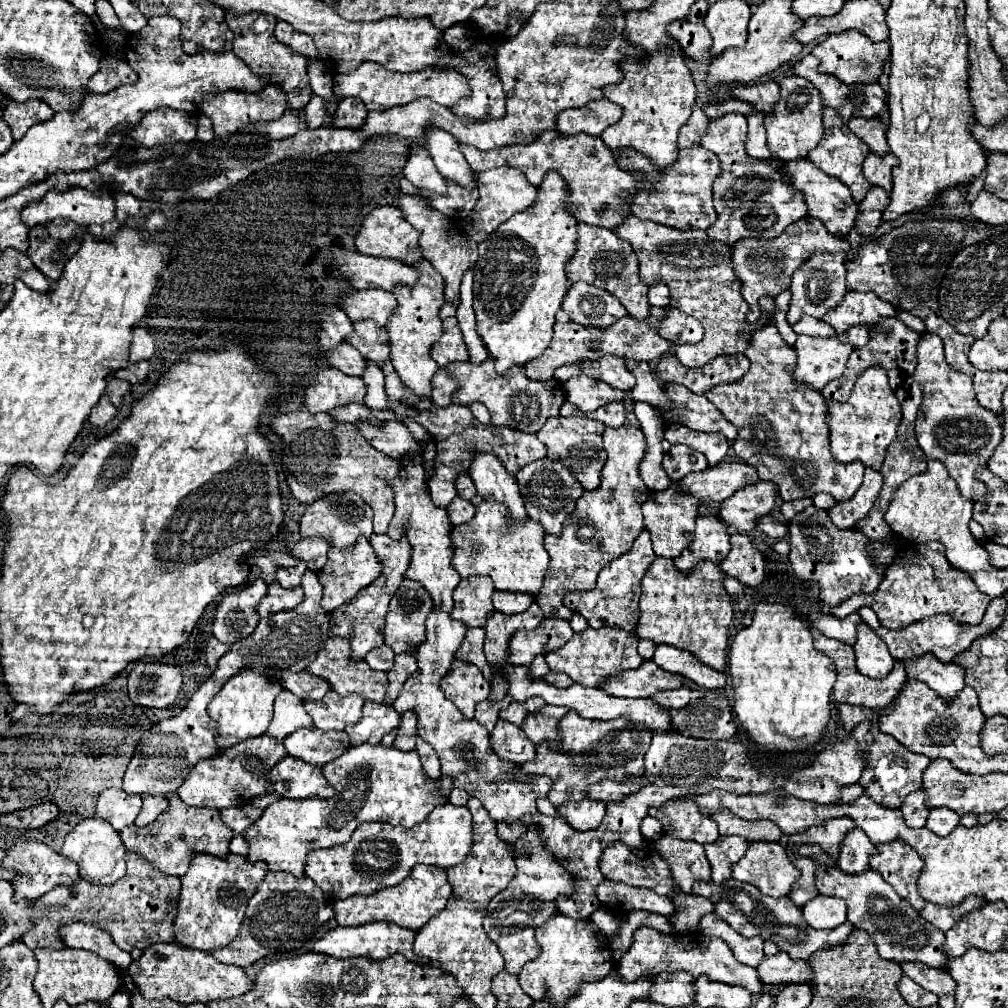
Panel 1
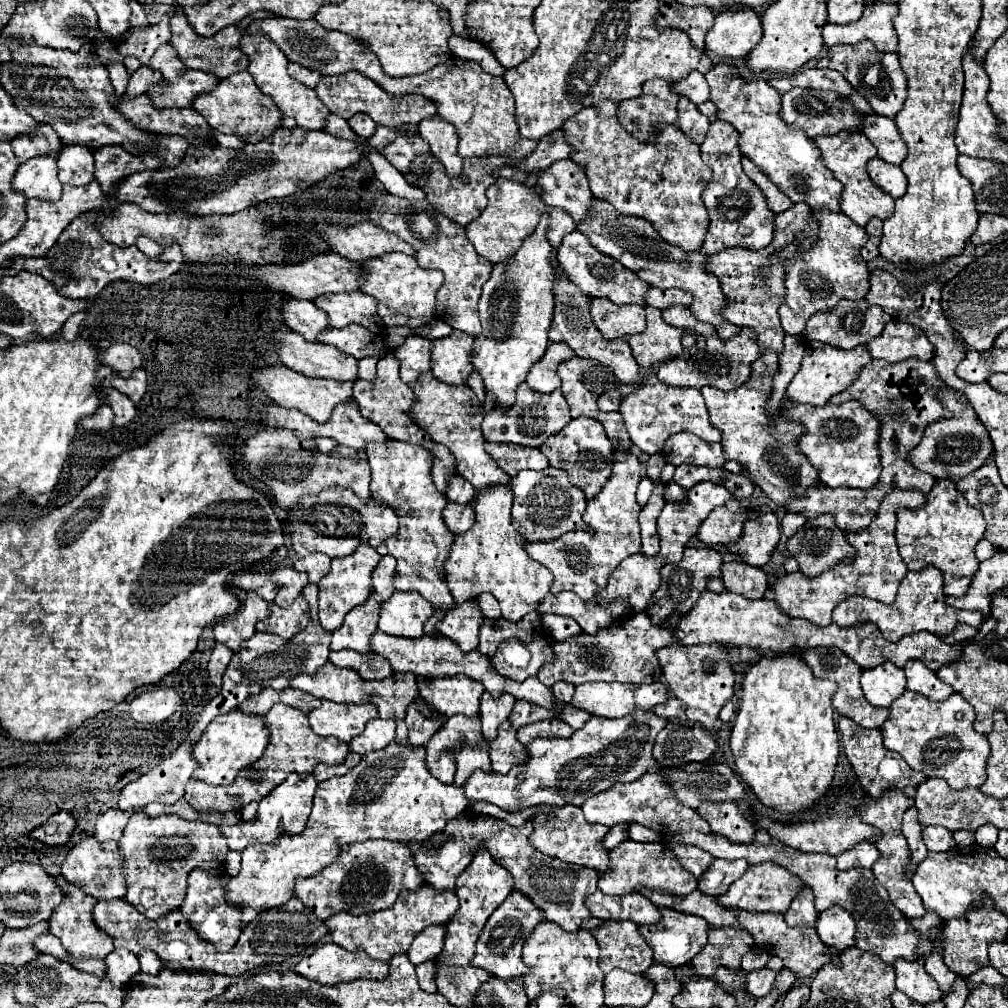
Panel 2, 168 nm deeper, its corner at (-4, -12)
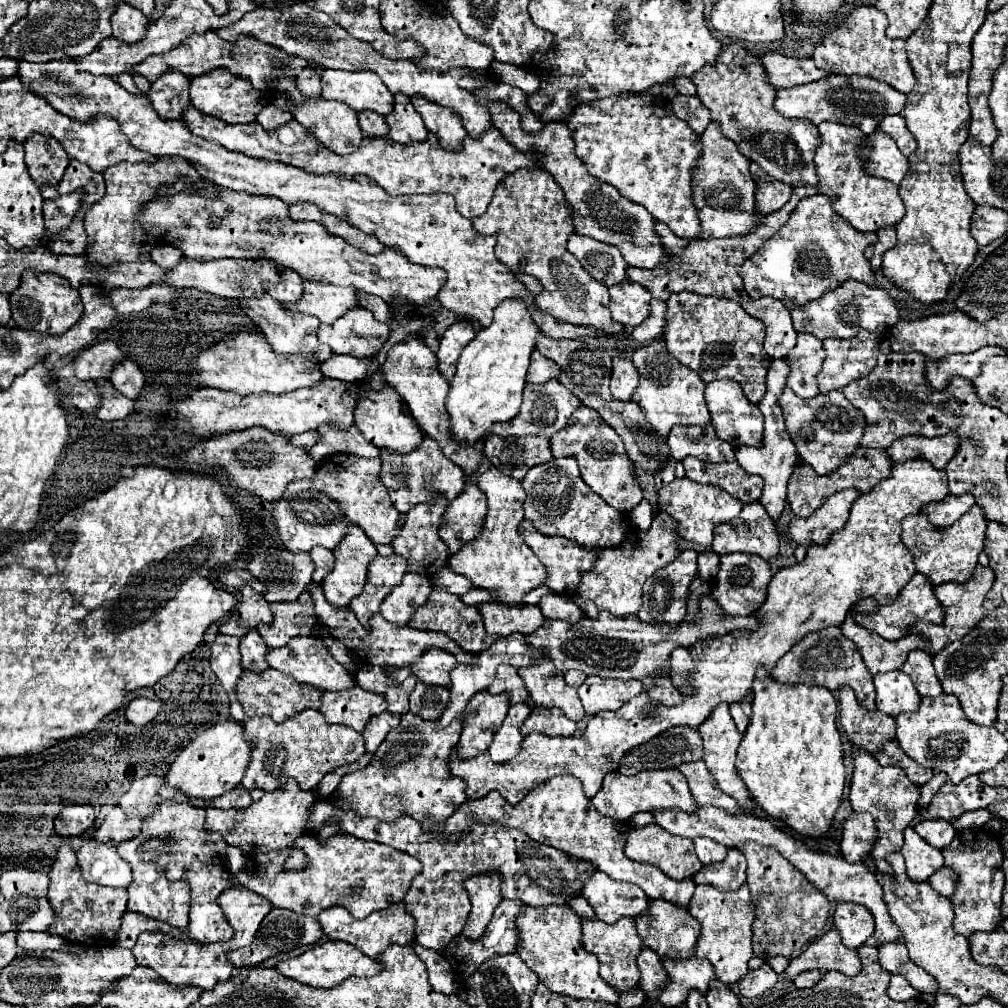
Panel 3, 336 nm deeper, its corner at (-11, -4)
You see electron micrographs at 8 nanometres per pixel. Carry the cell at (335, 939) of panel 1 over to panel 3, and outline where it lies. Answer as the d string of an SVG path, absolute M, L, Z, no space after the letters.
M326 941L314 949L308 949L306 953L294 957L294 959L288 959L288 961L282 961L276 965L278 973L290 977L290 979L296 979L304 985L310 985L310 987L334 987L334 985L340 985L344 979L348 977L372 977L372 975L378 975L382 971L382 965L376 961L376 959L370 959L366 957L362 951L354 949L352 945L348 945L346 941Z

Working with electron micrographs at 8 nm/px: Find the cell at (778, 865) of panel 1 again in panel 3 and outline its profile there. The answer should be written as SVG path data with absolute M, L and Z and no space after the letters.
M748 883L738 891L722 893L712 885L698 885L694 901L690 901L688 911L702 925L700 939L696 943L696 957L708 959L714 965L716 977L726 985L736 985L748 973L748 961L752 953L752 923L754 923L754 903Z

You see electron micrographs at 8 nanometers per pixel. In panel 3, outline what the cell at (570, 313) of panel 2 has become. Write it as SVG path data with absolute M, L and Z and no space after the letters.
M518 169L506 175L488 205L488 211L472 219L476 235L494 235L496 237L496 257L506 263L512 271L518 269L522 257L528 259L524 273L530 273L540 279L542 293L536 299L540 311L552 315L558 321L572 325L594 327L602 331L604 337L614 339L620 351L626 351L630 339L624 333L624 325L618 325L610 317L610 295L608 287L594 281L580 261L566 249L570 233L574 233L572 209L566 203L564 191L558 187L554 177L544 169Z

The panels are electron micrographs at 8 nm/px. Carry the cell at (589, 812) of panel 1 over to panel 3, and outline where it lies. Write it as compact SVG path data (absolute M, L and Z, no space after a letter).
M554 777L542 785L538 785L534 791L530 791L524 801L520 801L518 805L510 805L508 801L502 801L502 797L498 793L488 793L482 799L468 799L466 805L460 805L460 809L456 809L450 815L450 821L442 823L442 825L422 825L424 831L440 831L444 835L450 835L450 839L458 839L462 837L462 833L470 831L472 821L478 823L498 823L498 825L506 825L506 827L518 827L522 829L530 839L538 841L538 843L546 843L552 845L572 857L578 859L586 859L586 861L594 861L594 865L604 871L608 877L616 879L616 881L628 881L638 885L640 889L644 889L644 893L650 899L666 899L674 905L680 907L688 907L690 899L696 891L696 883L692 879L684 879L684 881L674 881L670 877L666 877L660 869L654 869L654 865L642 865L642 863L634 863L624 855L624 843L626 843L626 833L630 831L628 825L624 825L622 821L610 819L610 817L602 817L596 813L596 809L590 805L590 799L584 795L582 785L576 777Z

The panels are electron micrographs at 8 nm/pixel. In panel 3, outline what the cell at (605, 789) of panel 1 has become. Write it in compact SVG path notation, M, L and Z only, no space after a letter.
M660 769L660 771L640 771L636 775L622 775L618 771L608 773L592 805L598 809L600 815L626 821L638 811L666 811L666 809L680 809L692 811L698 809L692 797L684 775L678 769Z

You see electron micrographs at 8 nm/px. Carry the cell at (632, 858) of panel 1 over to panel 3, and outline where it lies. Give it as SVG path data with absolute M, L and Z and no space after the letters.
M646 825L644 829L632 829L628 833L626 839L626 847L624 847L624 855L632 861L638 863L650 863L654 867L658 867L662 873L666 873L672 879L686 879L686 877L694 877L702 865L694 853L694 843L690 839L682 839L682 837L674 837L670 833L666 833L662 827L658 825Z

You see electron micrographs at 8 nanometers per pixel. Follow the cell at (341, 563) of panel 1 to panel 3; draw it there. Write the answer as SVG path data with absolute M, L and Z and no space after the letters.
M350 527L346 533L346 541L342 541L342 545L338 545L338 549L334 549L336 565L334 565L332 573L328 573L324 577L324 581L320 583L330 605L334 605L336 609L346 609L350 605L350 601L362 593L362 589L366 585L368 565L376 555L378 555L378 551L376 551L376 545L370 541L370 537L366 537L366 533L362 529Z

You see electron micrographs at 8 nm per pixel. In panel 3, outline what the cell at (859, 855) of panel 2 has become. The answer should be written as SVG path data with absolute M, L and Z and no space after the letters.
M852 813L844 823L840 853L848 863L864 861L878 841L878 829L870 815Z

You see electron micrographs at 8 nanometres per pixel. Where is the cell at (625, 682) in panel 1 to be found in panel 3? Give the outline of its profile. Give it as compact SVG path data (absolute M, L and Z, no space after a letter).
M586 677L586 681L578 689L578 697L588 715L596 715L602 711L616 711L632 697L646 693L646 685L636 679L602 679L602 677Z

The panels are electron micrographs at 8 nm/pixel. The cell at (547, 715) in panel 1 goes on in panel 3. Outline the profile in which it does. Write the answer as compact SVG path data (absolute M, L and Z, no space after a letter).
M538 709L538 713L530 713L528 719L522 725L522 735L528 735L532 731L546 733L546 735L560 735L570 737L576 733L576 723L564 717L564 713L558 713L558 709Z

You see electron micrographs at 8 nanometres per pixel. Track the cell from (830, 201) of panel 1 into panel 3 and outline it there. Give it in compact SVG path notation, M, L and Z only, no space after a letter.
M738 43L724 45L716 63L700 69L692 81L698 87L700 101L712 111L712 119L720 123L722 133L730 137L750 161L792 187L818 185L814 153L820 147L820 133L816 125L806 119L786 119L778 115L774 109L776 89L768 83L760 57L748 53Z

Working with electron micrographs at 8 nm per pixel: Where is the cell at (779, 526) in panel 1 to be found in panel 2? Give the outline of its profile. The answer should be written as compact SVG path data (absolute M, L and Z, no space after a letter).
M763 513L743 527L743 537L737 543L725 547L725 551L739 555L741 561L753 567L763 567L777 547L781 537L775 513Z

